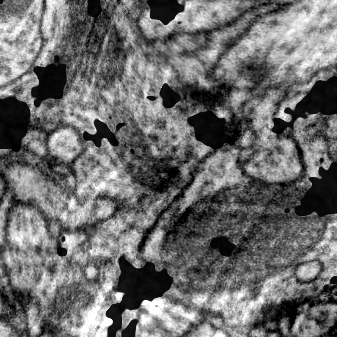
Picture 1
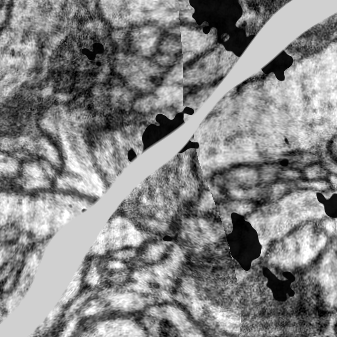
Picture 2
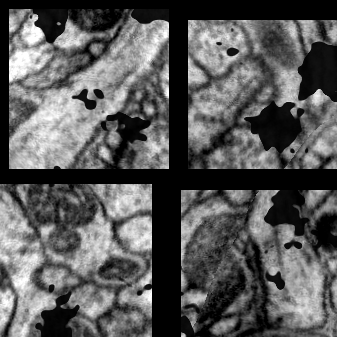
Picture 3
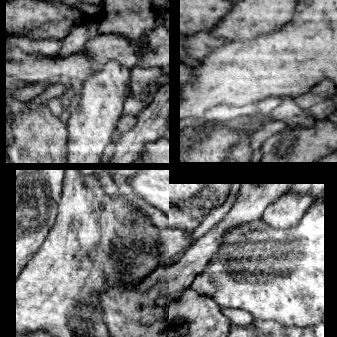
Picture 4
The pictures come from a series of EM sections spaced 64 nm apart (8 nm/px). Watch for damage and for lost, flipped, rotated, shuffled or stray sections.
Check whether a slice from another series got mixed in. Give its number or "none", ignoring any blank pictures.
3

